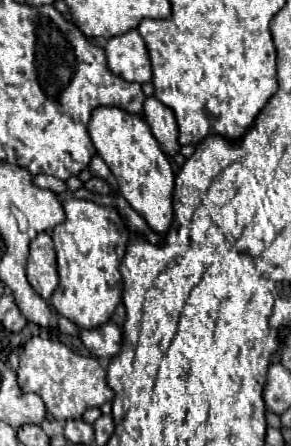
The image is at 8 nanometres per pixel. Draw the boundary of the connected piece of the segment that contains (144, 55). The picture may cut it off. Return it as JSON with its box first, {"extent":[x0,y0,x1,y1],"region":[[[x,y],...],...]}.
{"extent":[104,29,152,85],"region":[[[136,29],[108,39],[104,49],[108,57],[108,67],[114,75],[126,81],[136,81],[140,85],[152,81],[150,55],[144,39]]]}

